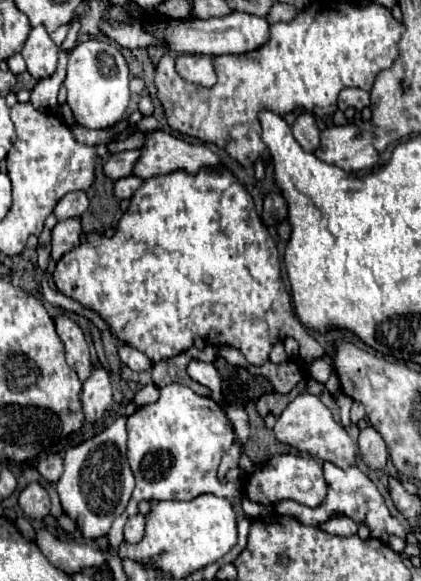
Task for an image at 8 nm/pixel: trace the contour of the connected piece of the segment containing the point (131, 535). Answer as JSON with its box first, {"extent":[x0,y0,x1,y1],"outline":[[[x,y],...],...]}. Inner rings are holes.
{"extent":[124,513,146,543],"outline":[[[136,513],[134,517],[128,519],[126,527],[124,527],[124,539],[128,543],[140,543],[142,537],[144,537],[144,529],[146,529],[146,515],[142,513]]]}

